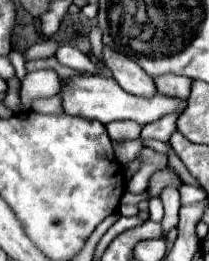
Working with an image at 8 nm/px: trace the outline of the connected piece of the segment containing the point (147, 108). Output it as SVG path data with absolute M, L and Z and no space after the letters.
M72 76L72 78L64 78L62 80L62 88L58 92L58 96L62 98L62 108L66 114L70 116L82 116L88 120L100 120L102 124L114 122L114 120L134 120L138 124L148 124L158 120L164 114L170 114L174 110L184 110L186 102L176 100L176 98L166 98L162 94L154 94L152 98L142 98L142 96L134 96L124 92L118 82L114 78L104 78L104 76Z

